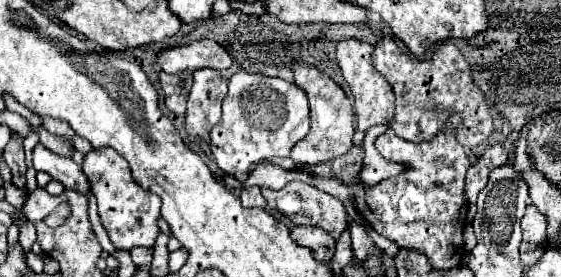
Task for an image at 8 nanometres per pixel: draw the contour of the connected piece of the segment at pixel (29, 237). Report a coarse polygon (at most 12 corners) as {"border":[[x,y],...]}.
{"border":[[29,221],[19,227],[19,243],[25,251],[35,243],[35,225]]}

